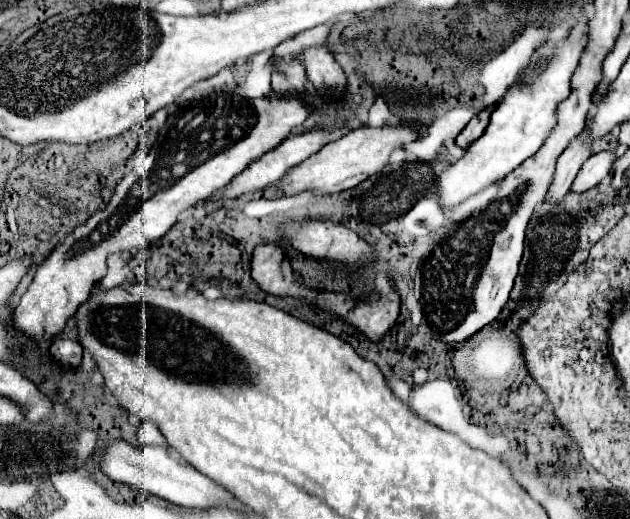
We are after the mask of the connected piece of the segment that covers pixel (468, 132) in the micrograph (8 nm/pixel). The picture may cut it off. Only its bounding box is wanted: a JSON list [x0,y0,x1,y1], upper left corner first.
[456,109,490,149]

